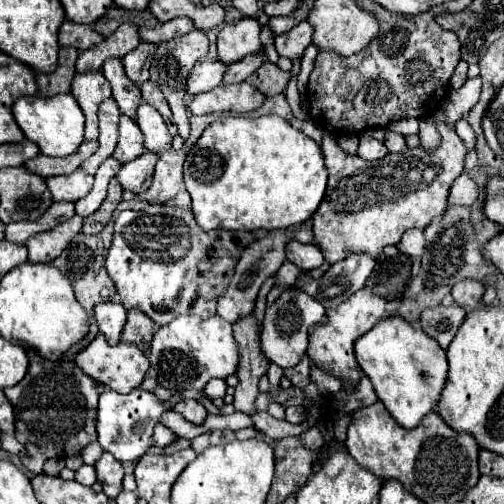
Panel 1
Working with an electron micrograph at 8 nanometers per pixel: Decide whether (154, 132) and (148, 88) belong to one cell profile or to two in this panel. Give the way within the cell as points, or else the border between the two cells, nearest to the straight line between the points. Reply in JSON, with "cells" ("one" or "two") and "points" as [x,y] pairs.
{"cells":"two","points":[[142,102],[147,102],[147,104],[153,106],[161,114],[172,137]]}

